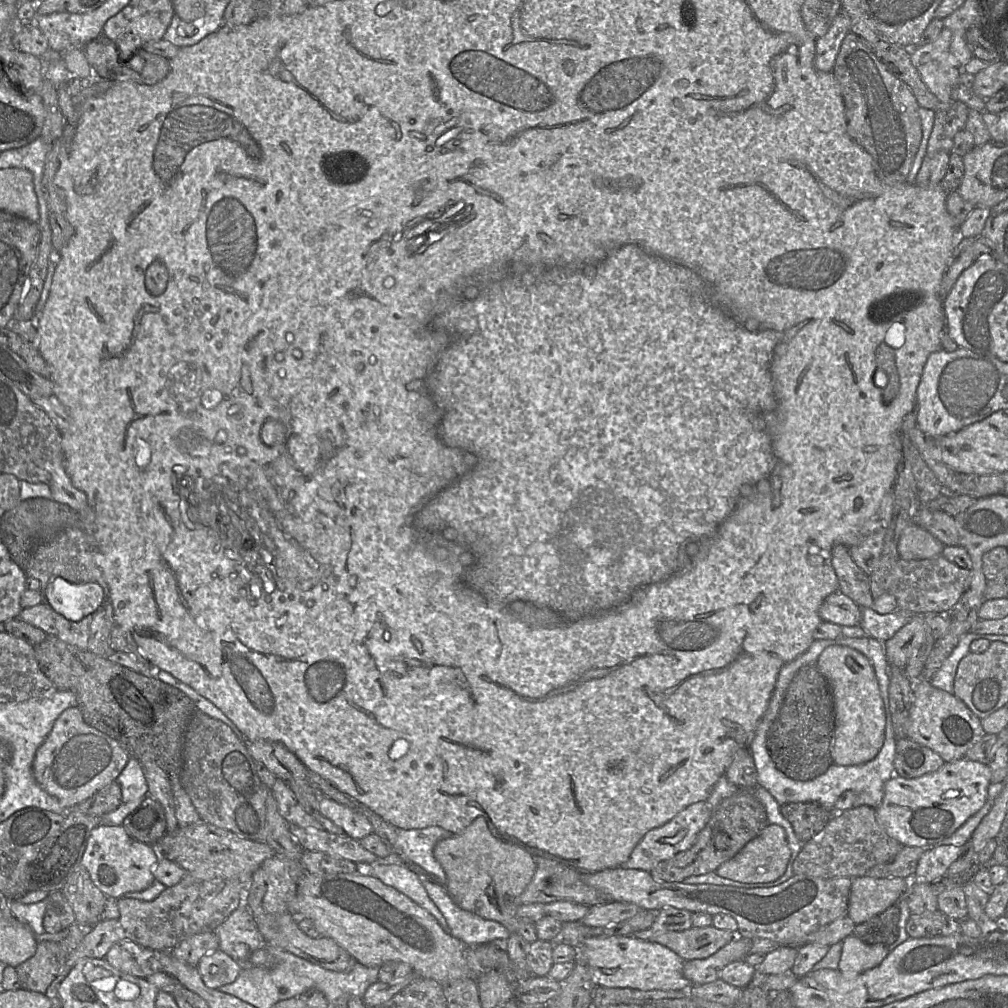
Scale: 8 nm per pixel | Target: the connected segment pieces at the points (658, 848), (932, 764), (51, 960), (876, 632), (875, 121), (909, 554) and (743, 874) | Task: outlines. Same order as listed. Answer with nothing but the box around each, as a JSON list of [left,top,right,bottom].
[[621,775,738,872],[894,737,944,778],[15,942,67,994],[860,608,914,643],[832,31,922,185],[897,524,944,560],[715,824,791,883]]

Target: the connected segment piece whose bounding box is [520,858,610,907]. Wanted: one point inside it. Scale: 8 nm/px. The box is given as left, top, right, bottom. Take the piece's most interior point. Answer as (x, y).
(552, 881)

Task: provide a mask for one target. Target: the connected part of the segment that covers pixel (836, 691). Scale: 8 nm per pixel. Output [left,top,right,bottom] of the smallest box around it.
[815,645,885,765]

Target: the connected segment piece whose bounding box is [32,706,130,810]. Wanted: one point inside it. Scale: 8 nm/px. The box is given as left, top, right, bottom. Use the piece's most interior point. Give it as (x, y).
(76, 760)

